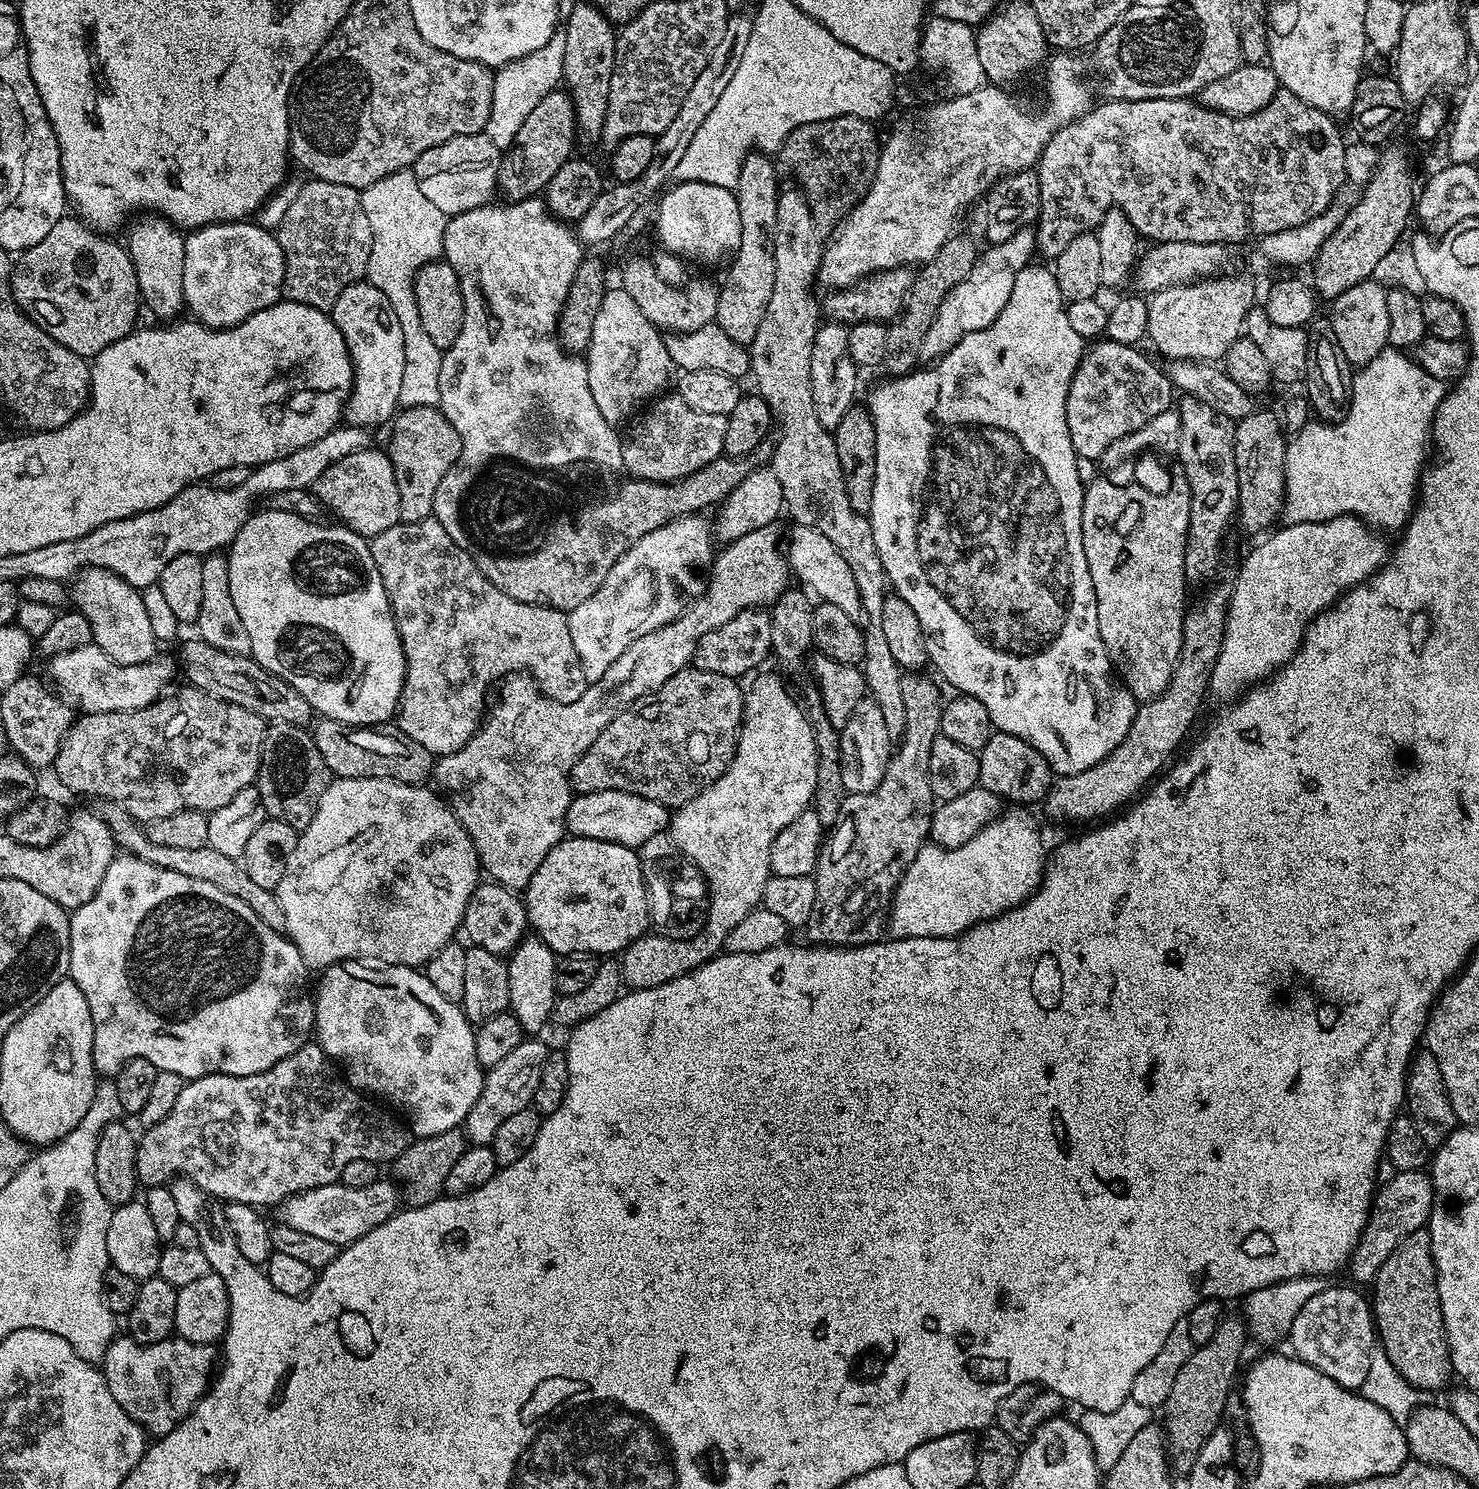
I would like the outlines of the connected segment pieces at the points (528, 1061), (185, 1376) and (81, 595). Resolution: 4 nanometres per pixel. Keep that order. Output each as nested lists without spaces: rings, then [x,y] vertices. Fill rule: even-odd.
[[[525,1038],[521,1044],[514,1046],[514,1050],[510,1054],[506,1054],[506,1058],[502,1058],[502,1062],[498,1062],[498,1066],[485,1071],[482,1094],[478,1094],[478,1102],[474,1102],[474,1106],[470,1106],[470,1114],[462,1125],[462,1131],[468,1137],[469,1145],[491,1145],[494,1134],[498,1134],[498,1126],[502,1126],[502,1122],[506,1122],[506,1118],[518,1114],[518,1110],[531,1105],[534,1090],[538,1090],[538,1074],[542,1074],[542,1066],[546,1066],[549,1051],[549,1045],[544,1045],[540,1038]]]
[[[127,1334],[117,1335],[110,1342],[102,1361],[104,1381],[114,1394],[114,1402],[134,1418],[134,1422],[141,1424],[145,1433],[159,1438],[165,1436],[171,1425],[176,1421],[186,1418],[190,1410],[202,1399],[210,1387],[210,1381],[218,1368],[218,1348],[216,1344],[195,1344],[182,1337],[173,1335],[170,1340],[154,1342],[153,1344],[139,1344],[134,1338]]]
[[[81,568],[70,584],[71,603],[74,605],[75,611],[82,613],[90,622],[92,643],[100,647],[102,654],[108,654],[114,662],[126,666],[149,663],[158,648],[158,641],[154,636],[153,627],[150,626],[149,617],[146,615],[141,593],[141,589],[130,586],[122,578],[118,578],[105,568]]]

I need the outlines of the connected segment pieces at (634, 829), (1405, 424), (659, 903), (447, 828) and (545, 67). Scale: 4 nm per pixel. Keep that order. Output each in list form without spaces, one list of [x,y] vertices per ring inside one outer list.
[[[598,790],[573,795],[564,818],[568,836],[598,838],[598,842],[614,842],[637,850],[643,849],[643,844],[650,843],[669,824],[670,812],[664,805],[650,802],[650,798],[642,798],[638,794],[626,794],[622,790]]]
[[[1391,346],[1383,348],[1379,354],[1370,358],[1370,362],[1363,365],[1357,372],[1360,373],[1356,377],[1353,375],[1350,380],[1350,399],[1347,414],[1335,422],[1310,422],[1288,440],[1286,466],[1284,467],[1284,510],[1282,513],[1284,524],[1326,522],[1330,518],[1338,518],[1339,516],[1356,516],[1376,530],[1385,530],[1384,528],[1400,530],[1412,516],[1412,510],[1418,503],[1418,489],[1426,472],[1426,465],[1430,460],[1432,423],[1438,406],[1444,400],[1445,381],[1434,378],[1434,374],[1426,374],[1426,370],[1422,370],[1422,366],[1418,366],[1415,359],[1407,351]]]
[[[683,858],[656,860],[644,870],[644,885],[648,888],[648,919],[651,927],[661,936],[685,940],[700,932],[708,916],[706,897],[708,886],[704,875]]]
[[[336,778],[326,786],[326,794],[322,794],[322,802],[318,802],[314,818],[310,818],[310,826],[303,828],[296,837],[294,854],[290,854],[290,862],[286,862],[286,874],[282,874],[282,882],[278,882],[274,889],[277,901],[286,913],[287,937],[294,946],[298,946],[298,954],[302,954],[309,969],[323,970],[331,964],[345,962],[375,962],[380,966],[397,964],[419,969],[427,965],[428,960],[434,958],[438,950],[442,950],[442,946],[453,943],[455,936],[452,935],[461,931],[466,914],[466,902],[470,902],[470,894],[481,879],[482,869],[468,831],[464,829],[462,822],[458,822],[458,818],[447,803],[431,787],[429,788],[382,778]]]
[[[557,30],[544,46],[534,50],[534,54],[526,54],[494,72],[494,102],[490,102],[490,118],[486,122],[483,135],[490,138],[496,147],[503,150],[514,142],[514,134],[518,134],[518,126],[526,122],[530,110],[546,98],[546,94],[557,91],[561,87],[562,57],[566,51],[566,34]]]

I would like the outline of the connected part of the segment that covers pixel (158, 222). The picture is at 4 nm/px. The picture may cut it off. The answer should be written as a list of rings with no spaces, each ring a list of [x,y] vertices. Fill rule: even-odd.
[[[140,214],[127,225],[126,236],[127,232],[126,251],[138,278],[143,307],[147,311],[149,308],[160,319],[157,321],[175,321],[181,315],[179,312],[183,313],[186,308],[182,290],[182,265],[186,262],[186,250],[181,229],[163,216]]]

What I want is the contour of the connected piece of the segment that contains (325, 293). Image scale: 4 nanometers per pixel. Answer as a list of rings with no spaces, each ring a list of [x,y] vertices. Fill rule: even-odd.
[[[306,180],[300,184],[298,198],[290,202],[290,210],[286,210],[282,222],[274,229],[284,255],[282,296],[290,302],[331,313],[338,294],[346,286],[361,283],[368,275],[372,253],[370,221],[366,219],[366,210],[362,210],[360,190],[335,182]]]

